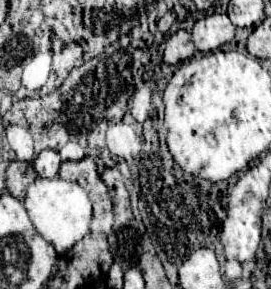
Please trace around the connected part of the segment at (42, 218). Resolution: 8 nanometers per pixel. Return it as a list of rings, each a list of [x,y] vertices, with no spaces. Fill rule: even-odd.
[[[37,178],[27,188],[25,208],[29,212],[29,218],[37,232],[55,246],[59,254],[65,254],[71,250],[87,232],[91,222],[91,200],[77,182],[69,182],[63,178]]]

